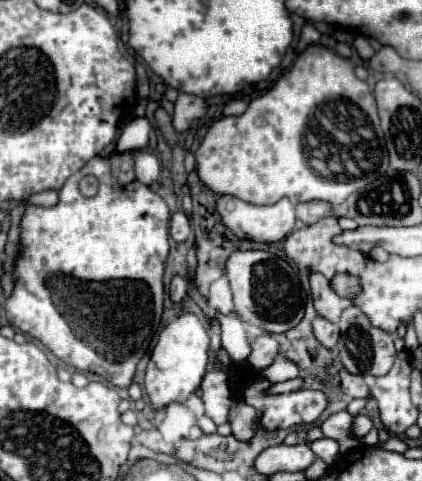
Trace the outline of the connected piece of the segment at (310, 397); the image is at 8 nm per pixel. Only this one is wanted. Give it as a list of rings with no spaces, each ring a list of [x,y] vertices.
[[[259,381],[253,385],[243,385],[243,391],[239,391],[239,395],[243,395],[247,403],[261,409],[261,425],[265,429],[289,429],[295,425],[313,423],[327,407],[327,395],[323,391],[293,391],[285,395],[265,395],[263,391],[267,387],[269,387],[267,381]]]

